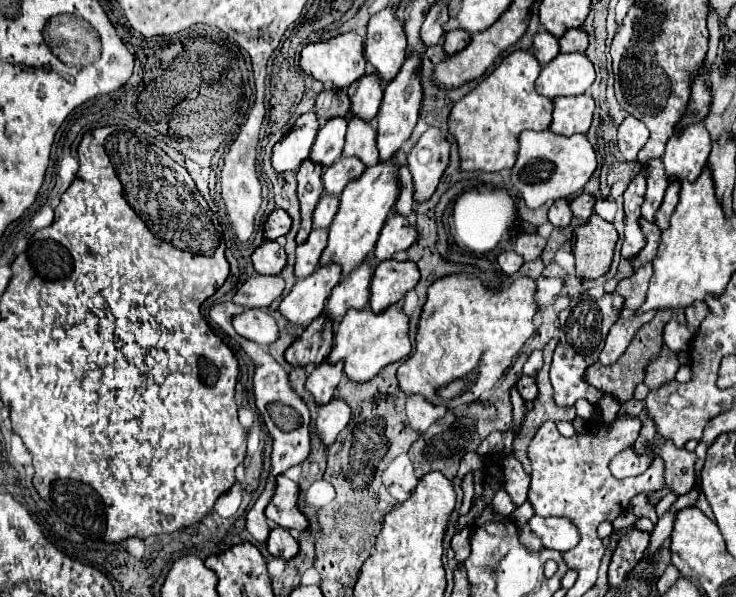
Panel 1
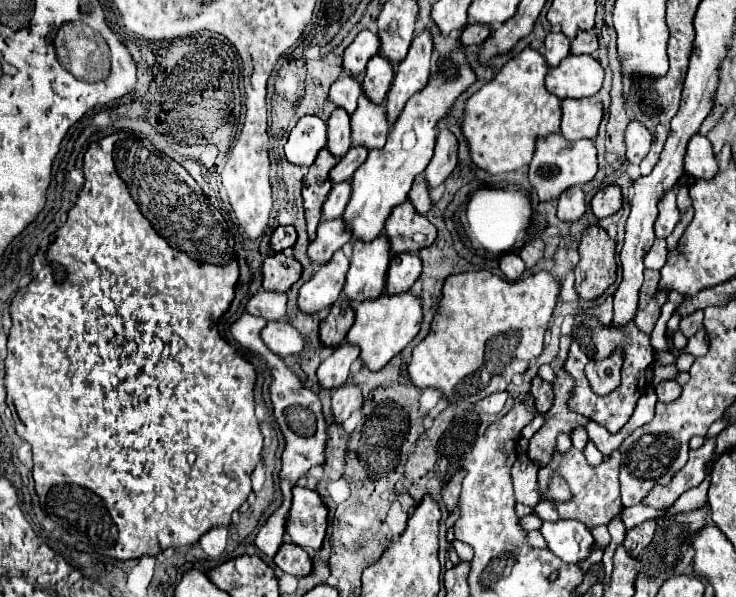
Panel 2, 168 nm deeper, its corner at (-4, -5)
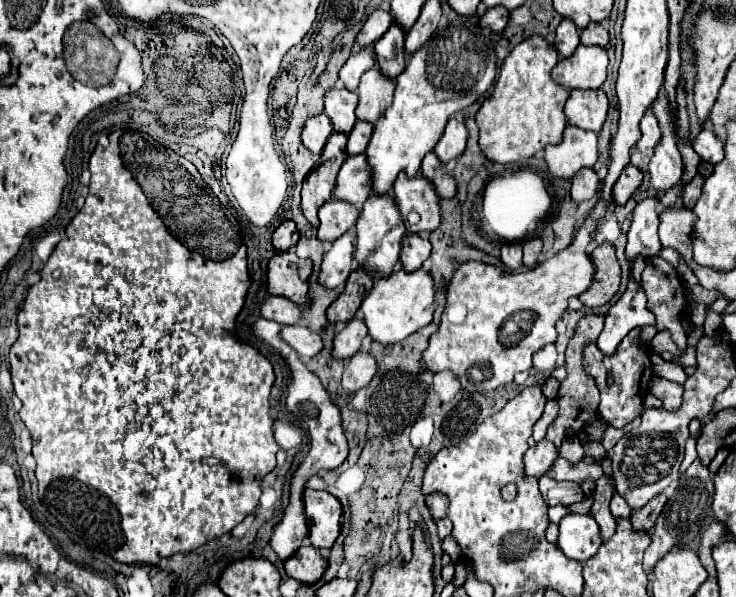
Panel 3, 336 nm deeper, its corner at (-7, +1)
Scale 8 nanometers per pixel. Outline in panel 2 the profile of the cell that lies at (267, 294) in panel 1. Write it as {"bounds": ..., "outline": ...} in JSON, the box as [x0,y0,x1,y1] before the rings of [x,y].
{"bounds":[245,291,287,321],"outline":[[[259,291],[245,305],[249,315],[259,315],[267,321],[281,319],[285,315],[285,307],[287,307],[287,295],[275,291]]]}

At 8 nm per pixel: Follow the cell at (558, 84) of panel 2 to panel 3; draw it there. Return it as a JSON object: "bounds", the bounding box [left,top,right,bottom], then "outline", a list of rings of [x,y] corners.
{"bounds":[552,45,608,89],"outline":[[[578,45],[578,49],[556,63],[552,77],[564,89],[598,89],[606,81],[608,53],[602,47]]]}

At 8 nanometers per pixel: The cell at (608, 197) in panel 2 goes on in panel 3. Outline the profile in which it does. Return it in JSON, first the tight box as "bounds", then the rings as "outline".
{"bounds":[614,165,644,205],"outline":[[[628,165],[614,185],[614,201],[618,205],[624,205],[632,197],[632,193],[642,185],[642,179],[644,179],[644,173],[638,167]]]}

